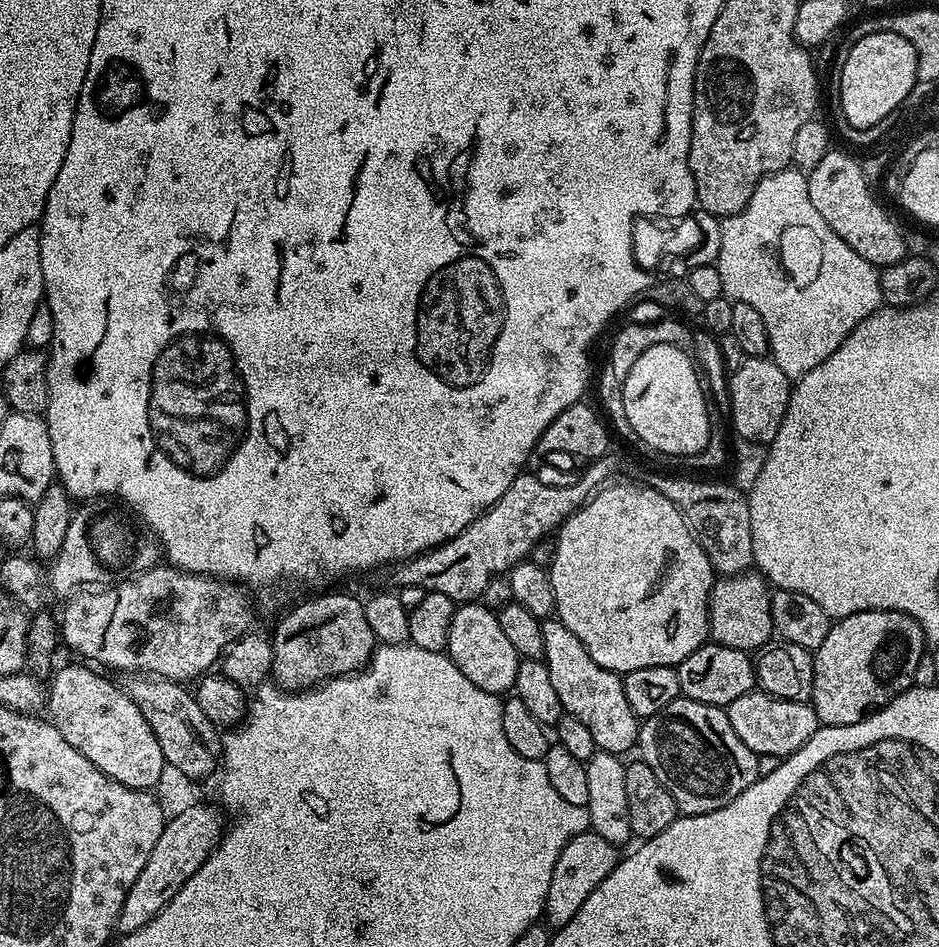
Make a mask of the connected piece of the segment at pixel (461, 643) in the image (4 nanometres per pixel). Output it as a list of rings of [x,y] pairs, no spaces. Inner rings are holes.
[[[464,602],[459,605],[450,622],[450,638],[446,654],[478,686],[487,692],[508,694],[515,689],[516,675],[522,657],[514,650],[514,642],[506,638],[502,626],[498,626],[498,618],[493,609],[480,602]]]

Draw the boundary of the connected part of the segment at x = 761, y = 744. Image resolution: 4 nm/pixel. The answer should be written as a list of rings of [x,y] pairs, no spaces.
[[[759,690],[742,694],[742,698],[734,698],[734,702],[727,704],[726,711],[730,726],[734,726],[734,734],[738,734],[738,738],[742,738],[742,742],[746,742],[748,749],[757,756],[774,754],[786,757],[805,744],[818,727],[816,712],[811,703],[779,700]]]

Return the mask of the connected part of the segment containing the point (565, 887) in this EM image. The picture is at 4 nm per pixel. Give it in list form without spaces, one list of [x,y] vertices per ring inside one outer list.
[[[589,830],[570,838],[562,854],[558,854],[558,862],[554,862],[554,874],[550,878],[544,903],[544,916],[547,923],[553,929],[566,926],[566,922],[570,922],[570,918],[574,918],[574,914],[582,910],[582,902],[590,898],[594,886],[598,886],[598,882],[602,882],[602,878],[606,878],[606,874],[614,870],[614,866],[621,858],[621,849],[617,845],[606,842],[606,838],[602,838],[602,834],[597,832]]]

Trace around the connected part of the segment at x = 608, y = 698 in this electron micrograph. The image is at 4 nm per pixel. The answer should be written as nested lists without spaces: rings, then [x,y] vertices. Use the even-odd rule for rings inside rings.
[[[558,618],[543,621],[542,646],[543,662],[546,670],[550,670],[550,683],[554,685],[565,713],[578,718],[578,722],[590,730],[599,751],[617,754],[625,754],[631,748],[633,751],[640,739],[641,721],[634,710],[630,710],[630,702],[626,702],[621,673],[598,666],[598,662],[586,654],[586,646],[582,646],[582,642],[578,642],[578,638],[574,638],[574,634],[570,634],[570,630],[566,630]]]

